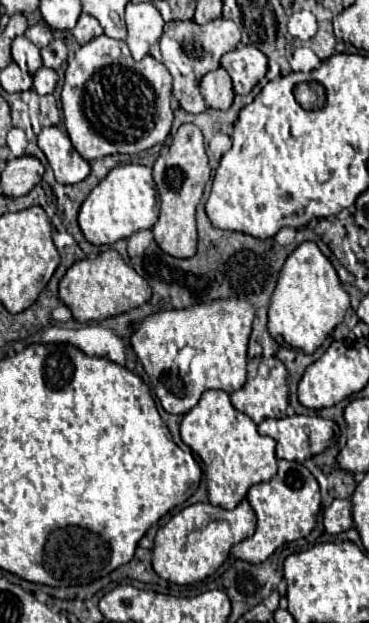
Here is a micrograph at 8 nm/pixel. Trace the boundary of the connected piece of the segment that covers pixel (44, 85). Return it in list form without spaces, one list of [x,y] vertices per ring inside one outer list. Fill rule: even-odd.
[[[40,67],[34,75],[34,91],[38,95],[46,95],[46,93],[52,93],[54,87],[58,83],[58,75],[54,69],[48,69],[48,67]]]

